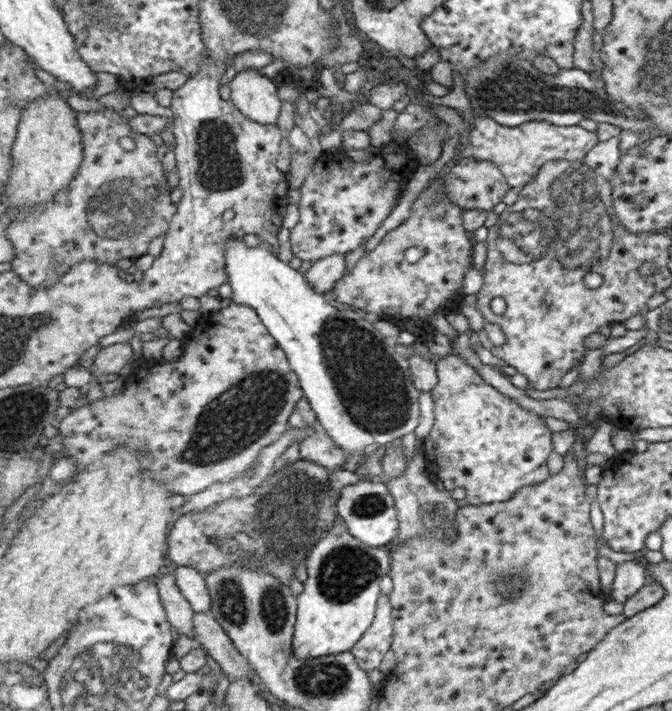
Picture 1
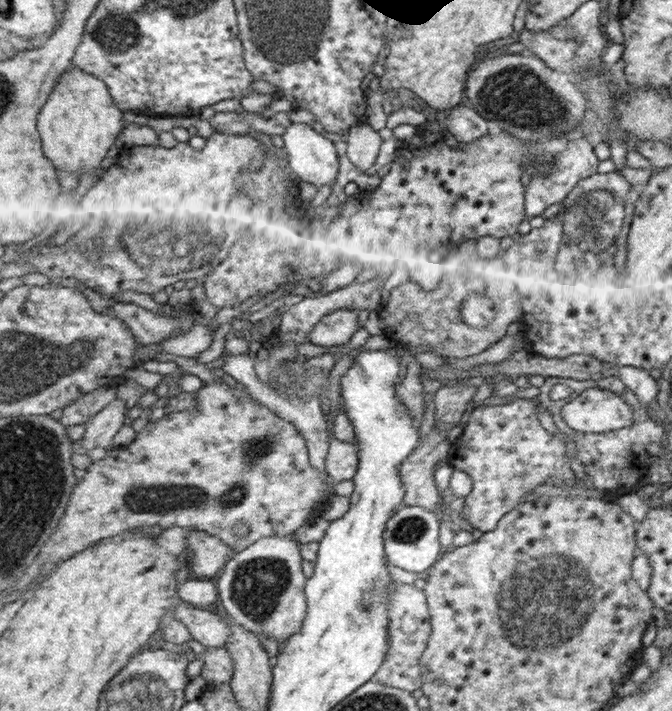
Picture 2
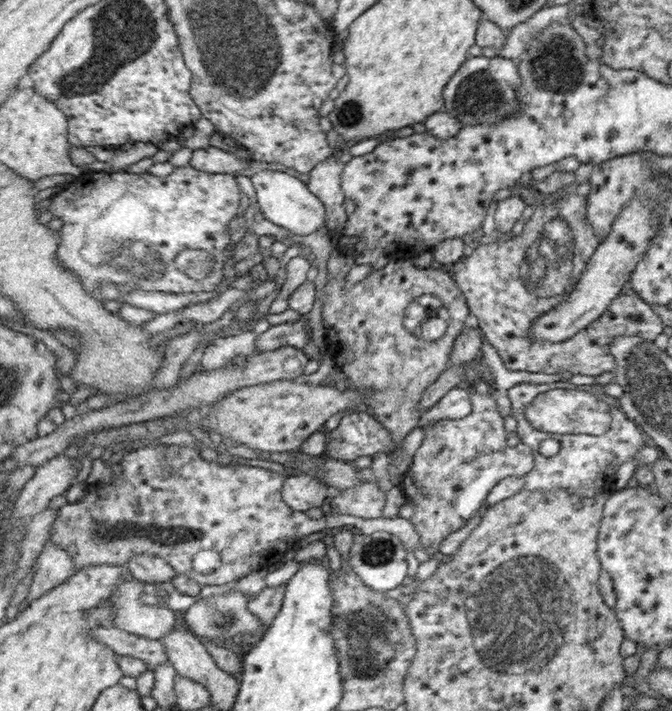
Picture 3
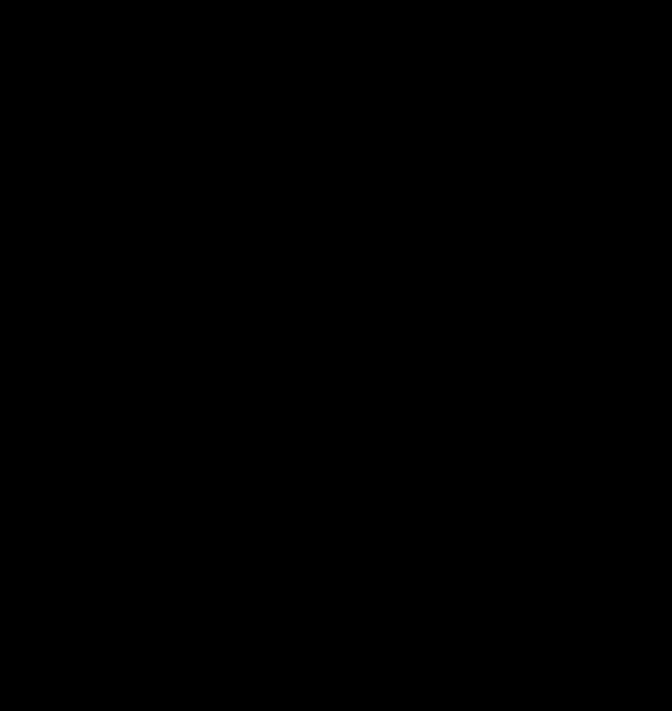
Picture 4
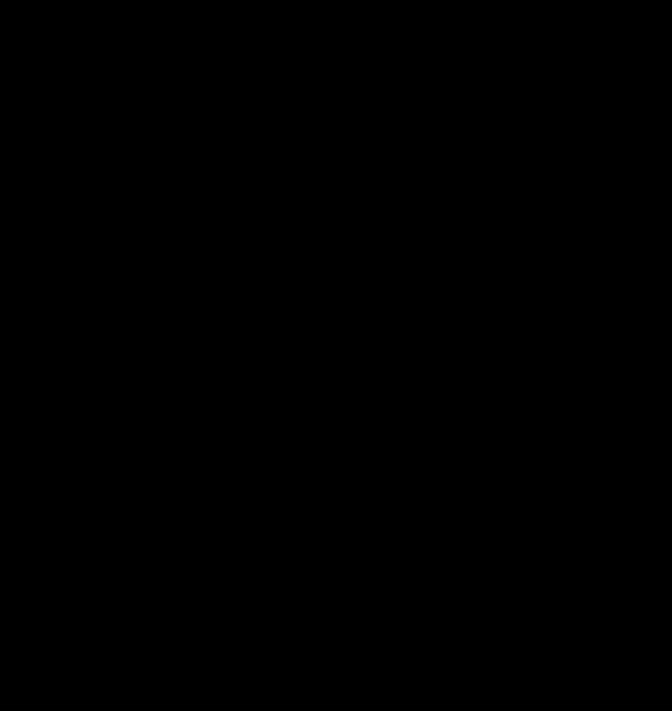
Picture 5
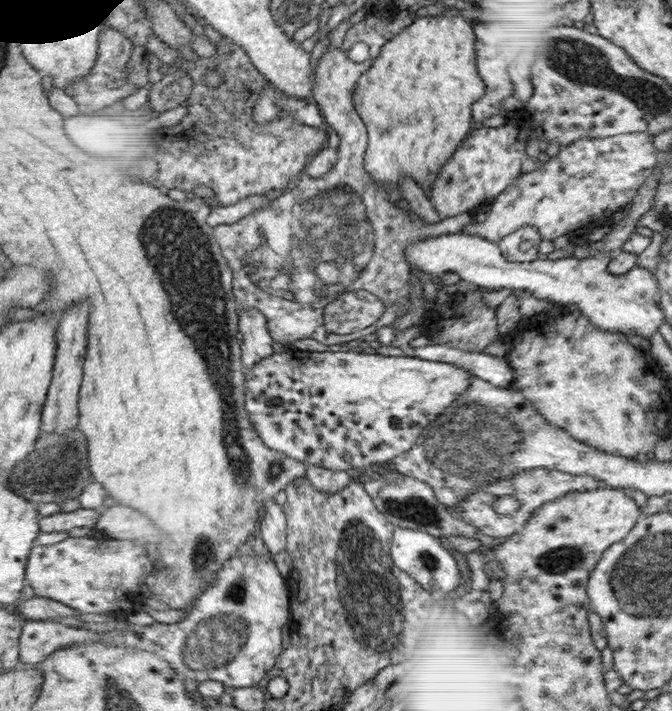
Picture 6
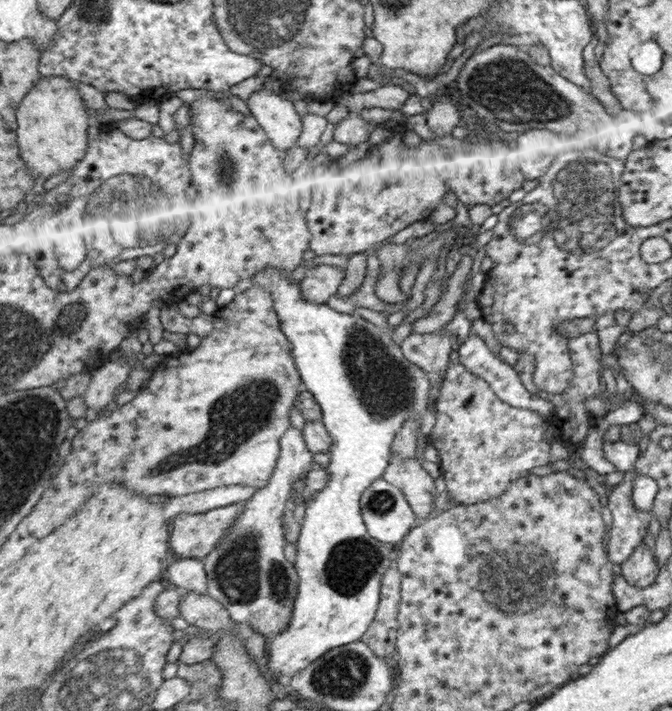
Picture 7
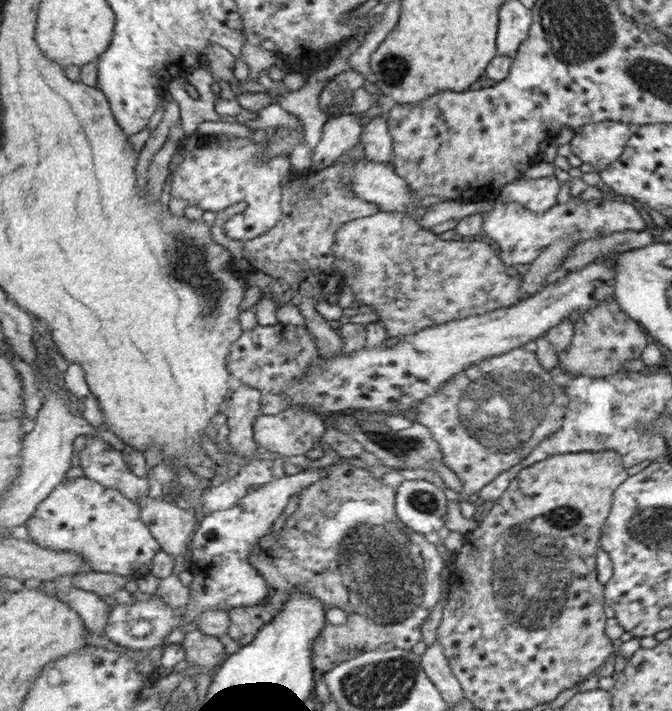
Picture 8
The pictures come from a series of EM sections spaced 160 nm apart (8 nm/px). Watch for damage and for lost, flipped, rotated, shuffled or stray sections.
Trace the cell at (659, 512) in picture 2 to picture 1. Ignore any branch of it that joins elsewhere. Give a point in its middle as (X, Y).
(629, 576)

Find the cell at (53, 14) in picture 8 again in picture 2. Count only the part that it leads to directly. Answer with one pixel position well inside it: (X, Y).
(78, 125)

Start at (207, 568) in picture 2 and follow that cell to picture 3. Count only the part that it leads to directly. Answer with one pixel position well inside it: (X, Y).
(150, 568)

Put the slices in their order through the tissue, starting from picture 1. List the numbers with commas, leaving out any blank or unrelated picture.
1, 7, 2, 3, 8, 6

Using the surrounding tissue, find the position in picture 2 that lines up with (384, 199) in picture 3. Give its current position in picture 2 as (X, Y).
(422, 184)

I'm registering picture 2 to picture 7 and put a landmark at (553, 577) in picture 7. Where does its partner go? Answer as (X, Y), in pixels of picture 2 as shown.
(579, 602)

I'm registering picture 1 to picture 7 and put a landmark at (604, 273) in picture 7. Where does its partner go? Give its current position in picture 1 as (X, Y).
(603, 293)

